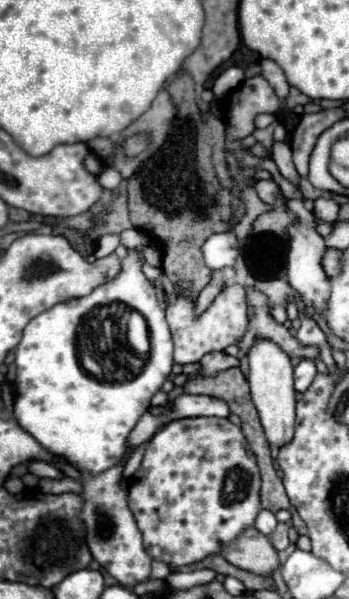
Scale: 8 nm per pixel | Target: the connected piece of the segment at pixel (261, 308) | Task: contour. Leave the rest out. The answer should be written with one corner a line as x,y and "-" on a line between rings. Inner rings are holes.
249,287
247,289
247,301
253,307
253,319
249,323
249,331
241,341
241,355
245,355
247,347
251,345
253,339
263,337
263,339
271,339
273,343
277,343
287,355
299,355
299,357
307,357
313,359
319,355
319,351
315,347
303,347
297,343
295,337
289,335
289,331
277,323
271,315
271,307
267,305
267,295
263,295
261,291

